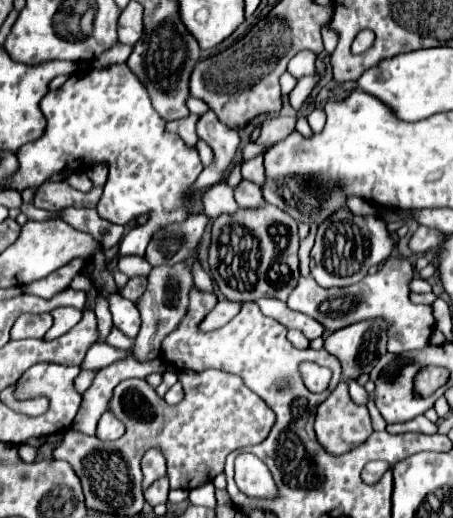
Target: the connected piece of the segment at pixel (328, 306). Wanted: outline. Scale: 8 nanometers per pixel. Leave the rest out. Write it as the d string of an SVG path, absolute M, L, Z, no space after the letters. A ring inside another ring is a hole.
M388 258L376 274L366 276L362 282L358 282L350 288L322 288L310 276L300 278L300 284L288 296L286 304L290 310L308 314L310 318L318 320L330 332L340 330L342 326L350 326L354 322L362 322L366 318L386 318L388 322L392 322L388 352L400 354L400 352L408 352L408 350L426 346L428 338L434 330L432 306L412 304L408 298L408 294L410 294L408 282L412 276L414 276L414 268L412 268L410 260Z

